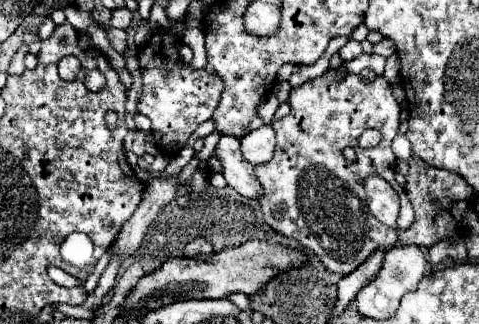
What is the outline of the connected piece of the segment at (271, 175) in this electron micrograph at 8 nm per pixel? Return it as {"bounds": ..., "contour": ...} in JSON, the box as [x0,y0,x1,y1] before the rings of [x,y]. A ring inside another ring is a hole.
{"bounds":[255,69,413,275],"contour":[[[327,69],[323,77],[291,89],[289,105],[291,113],[271,123],[277,135],[273,159],[255,167],[265,191],[259,201],[265,223],[273,231],[295,239],[299,247],[313,251],[325,269],[337,275],[349,275],[373,251],[389,251],[397,241],[397,233],[391,227],[369,217],[363,191],[363,181],[369,175],[385,179],[399,193],[401,211],[397,227],[407,229],[413,223],[413,207],[403,187],[395,181],[397,157],[391,149],[391,141],[399,129],[399,103],[385,77],[363,83],[357,75],[347,75],[339,81],[337,71]],[[365,129],[381,131],[377,147],[361,149],[357,145]],[[347,147],[355,149],[357,159],[353,163],[343,155]]]}

